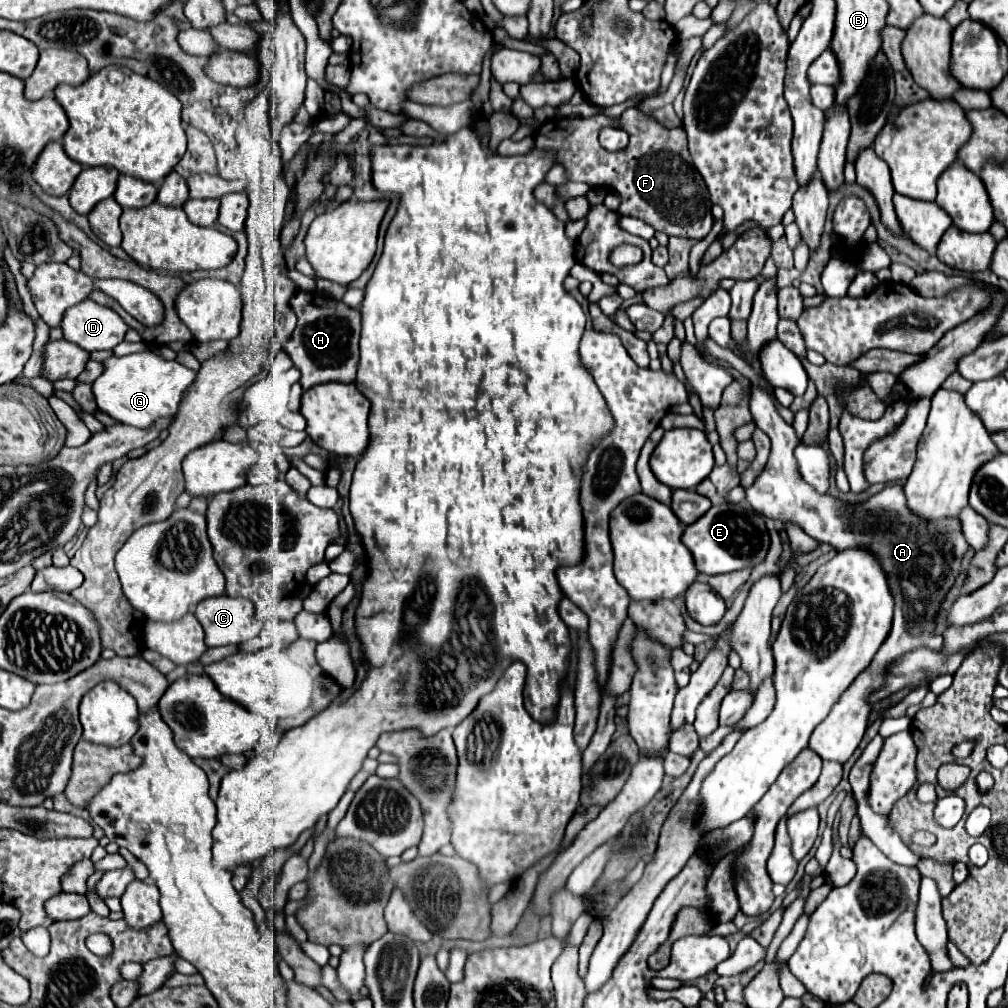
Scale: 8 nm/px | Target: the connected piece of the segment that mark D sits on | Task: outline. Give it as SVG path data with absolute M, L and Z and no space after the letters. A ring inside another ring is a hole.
M90 299L70 307L64 313L60 327L64 331L64 339L76 343L84 351L114 349L124 341L128 331L128 325L116 311L96 305Z

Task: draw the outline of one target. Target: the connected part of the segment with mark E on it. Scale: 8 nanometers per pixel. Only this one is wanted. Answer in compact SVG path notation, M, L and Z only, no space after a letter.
M722 503L708 509L700 521L688 525L682 533L682 543L690 549L696 569L702 575L720 575L746 567L754 567L764 561L768 553L768 531L764 517L746 503Z

